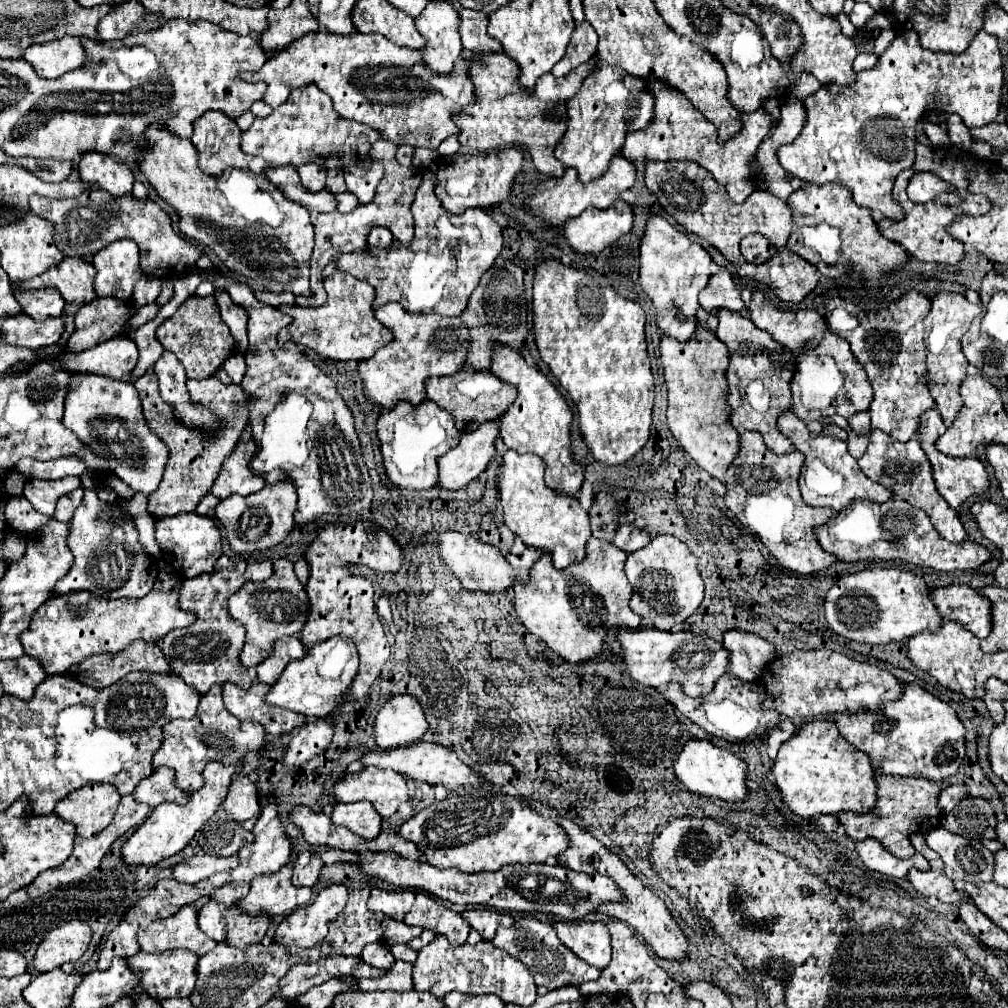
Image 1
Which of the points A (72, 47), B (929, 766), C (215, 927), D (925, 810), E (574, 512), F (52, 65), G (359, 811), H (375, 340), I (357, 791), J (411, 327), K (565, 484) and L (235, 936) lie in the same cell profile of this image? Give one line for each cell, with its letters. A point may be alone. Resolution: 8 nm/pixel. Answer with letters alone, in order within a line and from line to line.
A F
B
C
D
E
G
H
I
J
K
L

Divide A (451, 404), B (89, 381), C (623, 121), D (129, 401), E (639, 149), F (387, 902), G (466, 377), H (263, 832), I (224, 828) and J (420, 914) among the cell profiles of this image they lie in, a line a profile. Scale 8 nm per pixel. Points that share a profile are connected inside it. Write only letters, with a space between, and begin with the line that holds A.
A G
B D
C
E
F
H
I
J

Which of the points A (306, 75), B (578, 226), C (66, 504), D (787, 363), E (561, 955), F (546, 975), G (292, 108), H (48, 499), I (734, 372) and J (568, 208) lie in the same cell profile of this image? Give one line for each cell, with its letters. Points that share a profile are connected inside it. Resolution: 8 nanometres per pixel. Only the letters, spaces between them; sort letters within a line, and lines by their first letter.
A
B
C
D I
E F
G
H
J

